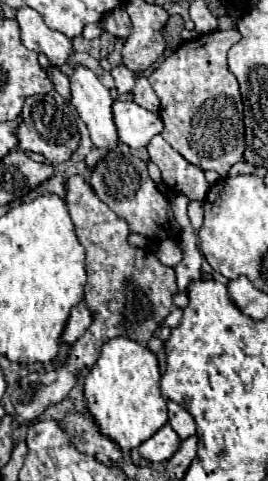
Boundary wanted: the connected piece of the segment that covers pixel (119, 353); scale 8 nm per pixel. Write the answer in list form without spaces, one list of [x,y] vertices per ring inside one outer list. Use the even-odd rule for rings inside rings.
[[[117,337],[105,343],[101,357],[85,377],[85,397],[89,413],[101,427],[101,433],[121,445],[123,451],[139,447],[167,423],[167,399],[161,395],[161,373],[155,353],[129,337]]]

